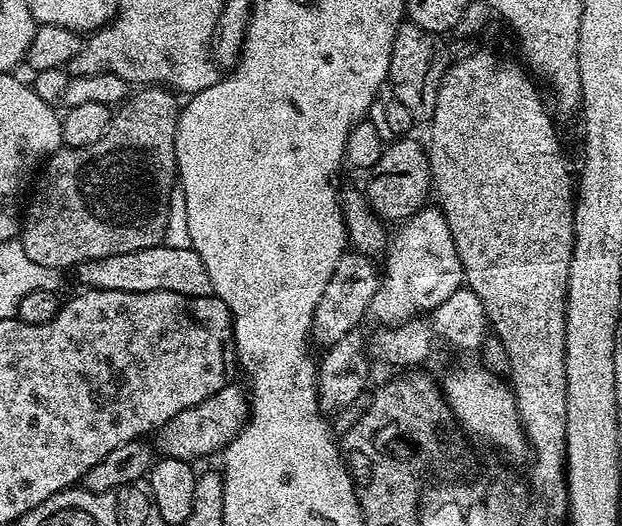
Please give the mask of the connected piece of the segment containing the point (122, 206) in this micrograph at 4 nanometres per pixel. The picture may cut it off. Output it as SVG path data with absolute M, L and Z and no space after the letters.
M142 86L113 111L107 133L103 133L95 145L62 146L45 160L32 184L19 232L23 253L27 253L35 265L49 267L52 271L65 267L77 269L87 261L162 246L169 220L169 195L175 190L178 178L175 129L179 102L176 98L178 96L164 86Z

